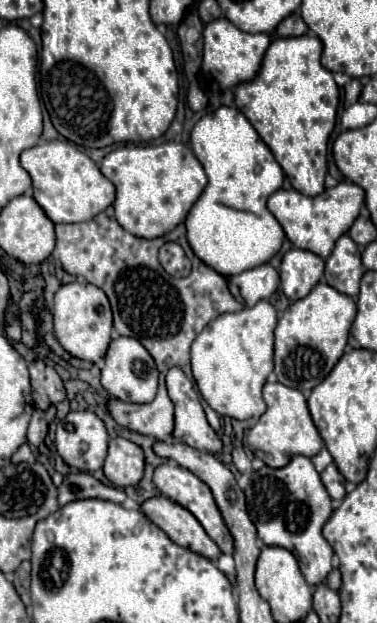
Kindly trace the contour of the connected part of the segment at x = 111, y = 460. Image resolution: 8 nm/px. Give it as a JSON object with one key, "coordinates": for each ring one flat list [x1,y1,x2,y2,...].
{"coordinates":[[114,438,108,446,104,476,118,488,136,486,144,474,142,448,126,438]]}

